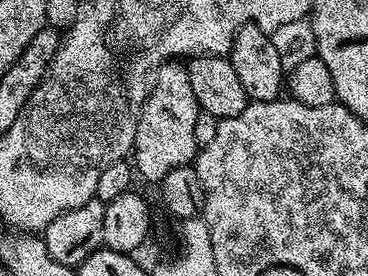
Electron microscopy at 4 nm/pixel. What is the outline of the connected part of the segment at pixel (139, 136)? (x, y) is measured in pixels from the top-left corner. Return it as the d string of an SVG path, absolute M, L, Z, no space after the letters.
M180 61L160 64L154 72L148 96L144 99L136 130L134 171L139 178L141 175L156 185L162 177L166 177L166 173L170 173L170 169L189 166L195 160L198 148L194 141L194 121L198 121L200 111L194 89L190 89L187 66Z

